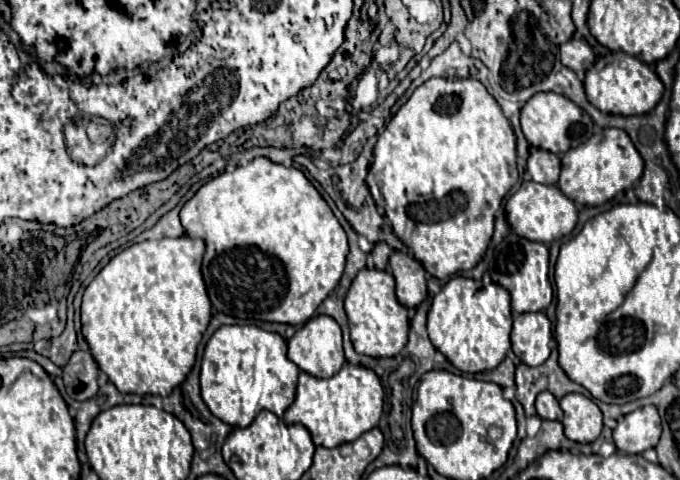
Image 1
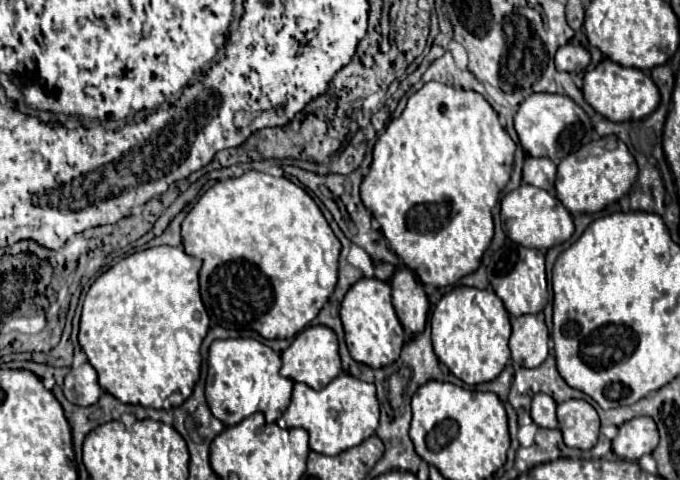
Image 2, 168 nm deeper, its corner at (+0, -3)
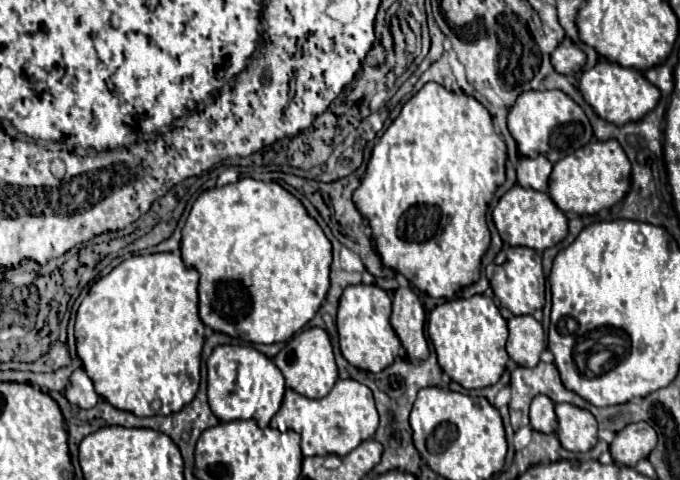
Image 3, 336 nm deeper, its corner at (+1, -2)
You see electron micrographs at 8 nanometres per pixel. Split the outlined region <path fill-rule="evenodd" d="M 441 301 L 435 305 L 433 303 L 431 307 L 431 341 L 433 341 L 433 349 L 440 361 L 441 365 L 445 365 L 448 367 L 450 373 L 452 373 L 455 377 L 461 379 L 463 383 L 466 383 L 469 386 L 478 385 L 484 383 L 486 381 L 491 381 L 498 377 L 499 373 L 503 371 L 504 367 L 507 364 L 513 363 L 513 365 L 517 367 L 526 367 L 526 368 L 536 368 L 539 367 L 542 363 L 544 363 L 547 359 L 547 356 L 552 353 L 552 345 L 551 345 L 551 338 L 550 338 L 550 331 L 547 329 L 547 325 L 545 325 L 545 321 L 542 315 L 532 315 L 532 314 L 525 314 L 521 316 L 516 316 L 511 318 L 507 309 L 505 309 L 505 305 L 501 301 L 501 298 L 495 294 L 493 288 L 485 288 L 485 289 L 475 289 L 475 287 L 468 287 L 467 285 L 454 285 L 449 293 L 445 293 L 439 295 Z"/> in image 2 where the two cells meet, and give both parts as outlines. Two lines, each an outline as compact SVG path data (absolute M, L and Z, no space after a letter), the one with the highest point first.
M454 285L451 291L449 293L445 293L439 295L441 298L441 301L435 305L433 303L431 307L431 341L433 341L433 349L436 353L436 356L438 357L438 360L440 361L441 365L445 365L448 367L448 370L450 373L452 373L455 377L458 377L461 379L463 383L466 383L469 386L478 385L481 383L484 383L486 381L491 381L495 379L495 377L498 377L499 373L503 371L504 367L507 366L507 364L511 363L511 352L509 349L509 338L511 338L511 332L512 332L512 318L507 312L507 309L505 309L505 305L503 305L503 302L501 301L501 298L495 294L495 291L493 291L493 288L485 288L485 289L475 289L475 287L468 287L467 285Z
M542 315L513 317L509 338L511 361L517 367L536 368L552 353L550 331Z

